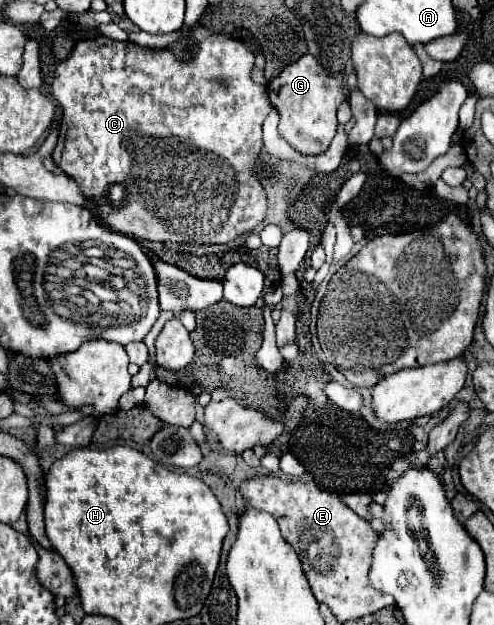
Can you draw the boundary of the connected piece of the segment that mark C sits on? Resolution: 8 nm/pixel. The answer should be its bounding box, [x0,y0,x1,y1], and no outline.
[51,30,272,246]

